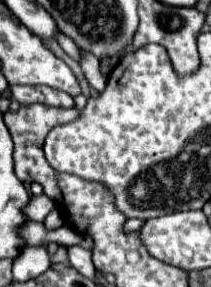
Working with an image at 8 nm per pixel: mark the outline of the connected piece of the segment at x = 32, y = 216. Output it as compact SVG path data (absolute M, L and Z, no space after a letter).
M42 193L42 195L32 195L22 213L24 213L24 217L30 219L30 221L44 221L46 215L48 215L52 209L58 209L56 201Z

